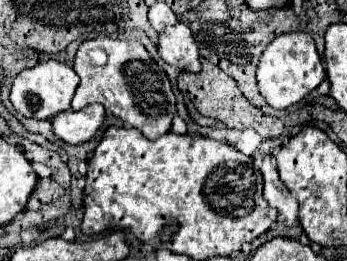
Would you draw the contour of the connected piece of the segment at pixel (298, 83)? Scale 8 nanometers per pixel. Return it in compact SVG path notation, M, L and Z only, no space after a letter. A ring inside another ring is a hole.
M283 33L275 37L263 51L257 67L257 87L259 93L273 109L287 109L301 101L325 79L325 69L321 57L315 49L313 37L309 33Z

